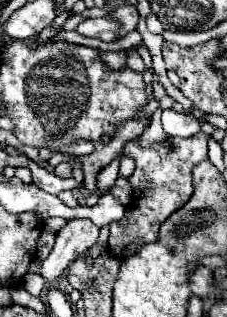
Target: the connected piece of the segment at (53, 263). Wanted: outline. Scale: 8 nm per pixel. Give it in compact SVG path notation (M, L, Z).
M71 219L57 233L55 247L49 257L43 261L41 275L49 283L55 283L59 275L77 259L81 253L87 253L97 243L99 227L89 223L89 219Z

